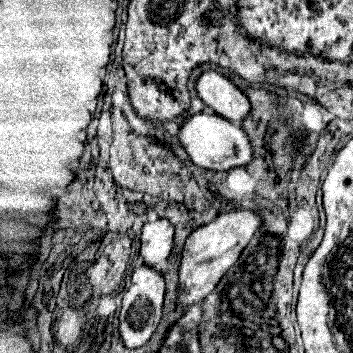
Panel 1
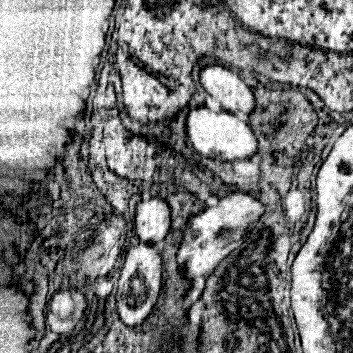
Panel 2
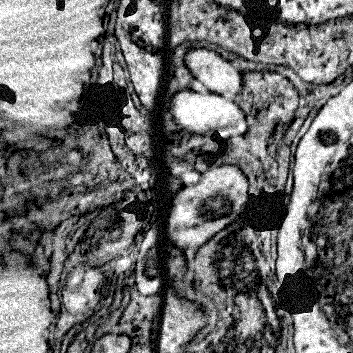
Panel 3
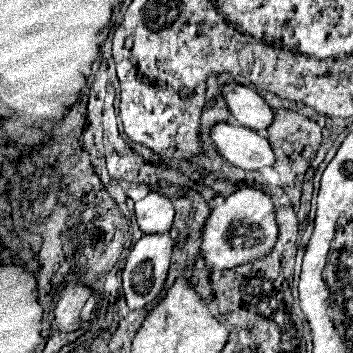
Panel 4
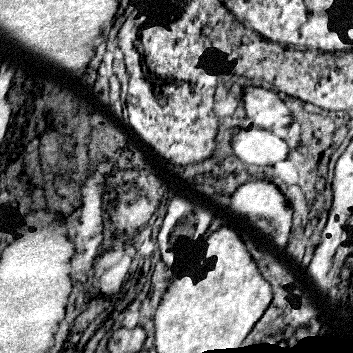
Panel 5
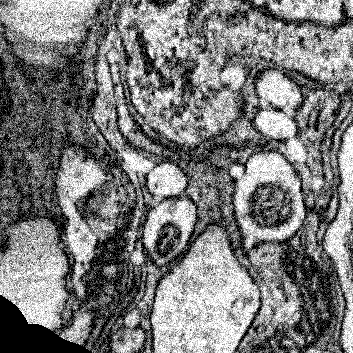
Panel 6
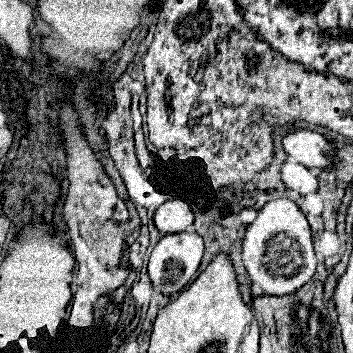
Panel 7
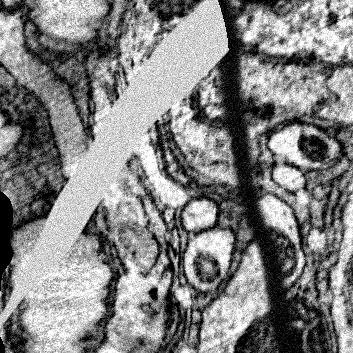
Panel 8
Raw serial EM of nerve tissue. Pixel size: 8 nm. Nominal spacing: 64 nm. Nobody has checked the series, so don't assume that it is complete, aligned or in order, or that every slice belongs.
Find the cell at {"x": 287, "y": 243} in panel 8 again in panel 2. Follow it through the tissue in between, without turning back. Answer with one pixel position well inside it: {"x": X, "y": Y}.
{"x": 213, "y": 236}

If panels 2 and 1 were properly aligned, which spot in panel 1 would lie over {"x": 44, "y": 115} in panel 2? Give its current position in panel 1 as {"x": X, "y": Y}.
{"x": 49, "y": 132}

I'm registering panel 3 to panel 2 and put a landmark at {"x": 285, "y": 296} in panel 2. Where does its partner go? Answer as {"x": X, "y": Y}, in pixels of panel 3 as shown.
{"x": 268, "y": 268}

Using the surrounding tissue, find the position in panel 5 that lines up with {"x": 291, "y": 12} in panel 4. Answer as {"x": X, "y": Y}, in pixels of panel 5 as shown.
{"x": 300, "y": 3}

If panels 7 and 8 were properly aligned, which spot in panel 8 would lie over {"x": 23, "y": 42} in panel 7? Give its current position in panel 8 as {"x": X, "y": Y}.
{"x": 9, "y": 48}

